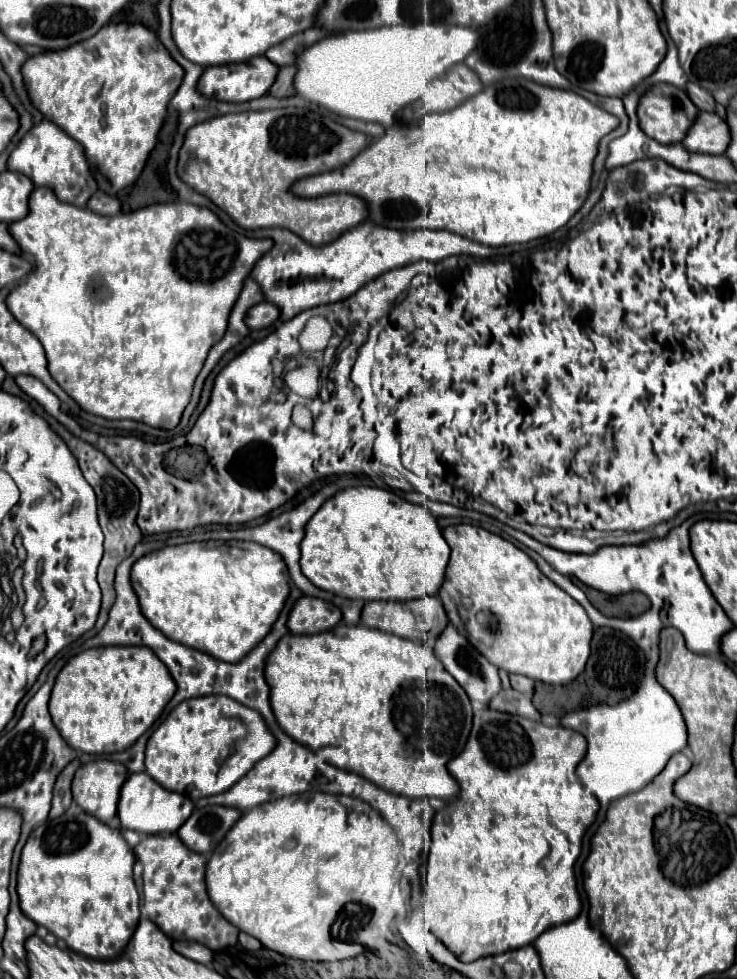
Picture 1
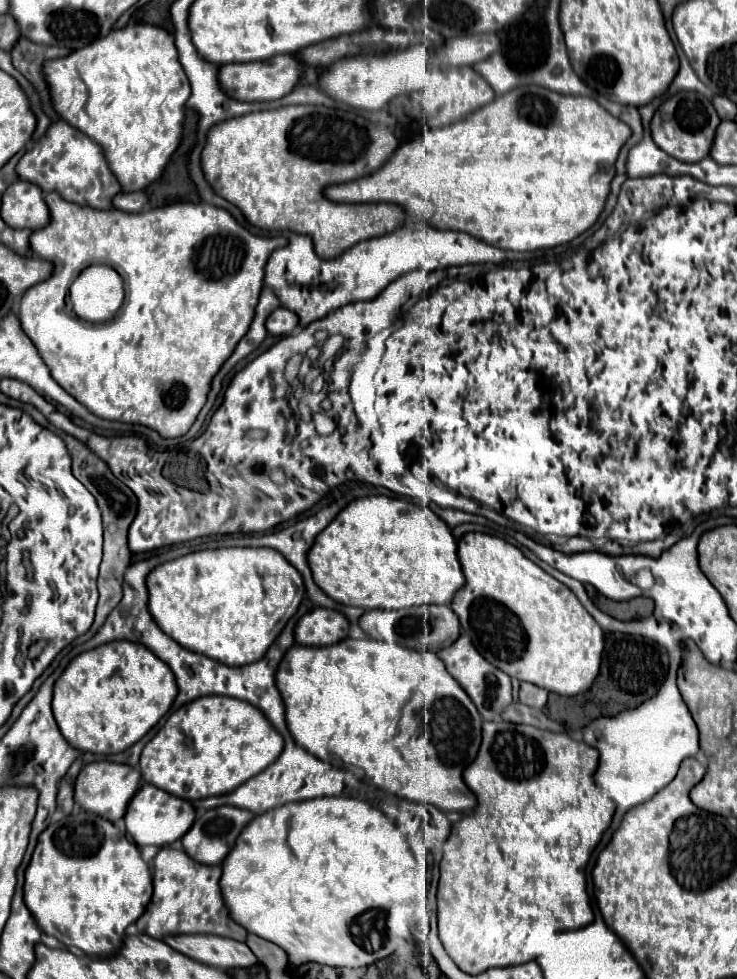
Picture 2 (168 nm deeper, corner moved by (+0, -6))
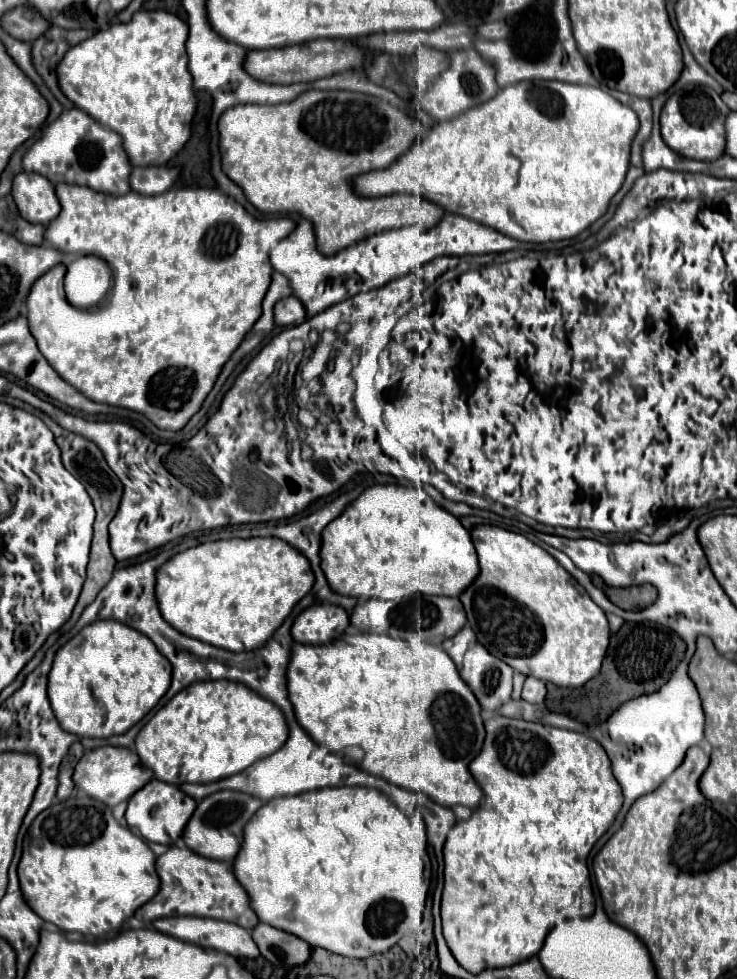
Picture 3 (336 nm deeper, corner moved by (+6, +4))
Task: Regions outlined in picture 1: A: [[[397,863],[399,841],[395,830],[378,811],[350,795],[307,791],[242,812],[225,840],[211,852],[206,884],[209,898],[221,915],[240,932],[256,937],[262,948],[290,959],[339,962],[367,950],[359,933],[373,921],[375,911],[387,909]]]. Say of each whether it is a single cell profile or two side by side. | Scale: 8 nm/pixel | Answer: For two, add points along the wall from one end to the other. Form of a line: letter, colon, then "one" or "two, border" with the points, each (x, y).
A: one

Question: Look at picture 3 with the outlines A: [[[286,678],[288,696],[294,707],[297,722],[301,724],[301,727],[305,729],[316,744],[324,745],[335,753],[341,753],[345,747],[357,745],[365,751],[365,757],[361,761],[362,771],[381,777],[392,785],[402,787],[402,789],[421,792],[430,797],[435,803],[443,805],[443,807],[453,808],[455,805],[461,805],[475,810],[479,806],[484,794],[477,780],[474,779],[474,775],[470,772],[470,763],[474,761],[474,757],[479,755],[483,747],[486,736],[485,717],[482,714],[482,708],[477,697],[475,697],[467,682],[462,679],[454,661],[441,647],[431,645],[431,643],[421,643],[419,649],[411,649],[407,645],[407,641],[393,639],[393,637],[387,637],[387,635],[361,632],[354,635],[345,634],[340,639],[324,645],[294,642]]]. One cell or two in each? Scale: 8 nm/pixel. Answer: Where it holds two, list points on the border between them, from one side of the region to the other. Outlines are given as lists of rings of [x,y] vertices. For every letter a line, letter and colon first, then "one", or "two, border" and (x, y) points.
A: one

